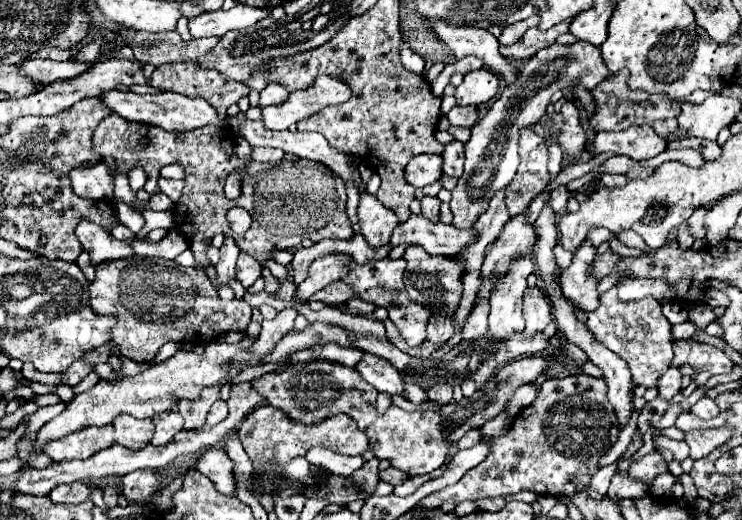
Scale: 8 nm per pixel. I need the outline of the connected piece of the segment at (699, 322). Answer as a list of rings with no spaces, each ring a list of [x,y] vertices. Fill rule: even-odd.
[[[700,304],[689,310],[688,321],[692,322],[699,329],[705,329],[708,324],[716,319],[717,316],[713,309],[706,304]]]

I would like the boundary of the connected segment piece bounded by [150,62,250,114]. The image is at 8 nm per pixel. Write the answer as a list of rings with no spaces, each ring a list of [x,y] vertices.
[[[172,62],[172,64],[162,64],[154,70],[150,84],[162,90],[170,90],[170,92],[180,92],[185,96],[194,98],[202,97],[208,100],[218,114],[226,114],[226,108],[234,102],[238,102],[242,96],[248,96],[250,88],[244,82],[236,82],[232,78],[228,78],[226,74],[218,72],[218,70],[208,70],[208,68],[200,68],[196,62]]]

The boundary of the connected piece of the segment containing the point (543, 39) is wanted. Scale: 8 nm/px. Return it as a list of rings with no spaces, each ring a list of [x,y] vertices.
[[[562,22],[560,26],[550,28],[548,32],[540,30],[540,28],[530,28],[518,42],[510,44],[510,46],[500,46],[500,52],[506,58],[520,58],[520,60],[528,60],[532,58],[532,54],[536,54],[540,48],[550,46],[558,34],[568,32],[568,24],[570,22]]]

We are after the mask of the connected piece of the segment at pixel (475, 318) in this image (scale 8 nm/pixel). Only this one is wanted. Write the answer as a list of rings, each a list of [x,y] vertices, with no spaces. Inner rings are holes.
[[[476,298],[474,308],[468,314],[466,324],[462,328],[462,338],[464,340],[476,340],[476,338],[480,338],[488,332],[488,312],[490,312],[490,304]]]

